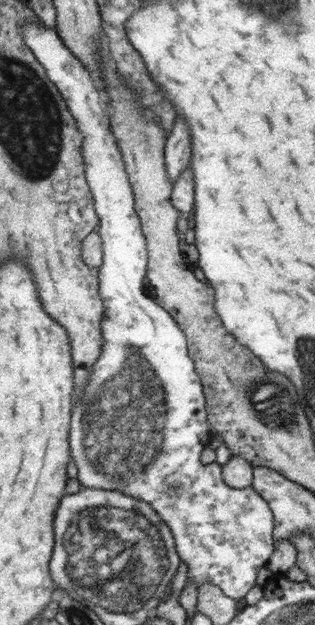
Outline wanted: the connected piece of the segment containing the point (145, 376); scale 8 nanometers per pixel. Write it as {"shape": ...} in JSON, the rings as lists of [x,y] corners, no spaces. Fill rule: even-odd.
{"shape":[[[42,21],[38,22],[24,22],[21,25],[21,36],[25,45],[28,45],[30,51],[34,54],[34,57],[43,65],[49,80],[57,87],[57,90],[61,93],[63,100],[67,103],[69,111],[75,119],[77,128],[83,135],[83,162],[85,163],[85,176],[93,197],[94,209],[96,210],[97,216],[99,217],[100,229],[98,233],[102,238],[103,244],[103,262],[98,268],[98,279],[99,279],[99,293],[102,298],[103,304],[105,305],[105,316],[101,319],[101,332],[102,332],[102,353],[98,357],[97,363],[94,363],[94,369],[92,369],[92,375],[88,379],[88,385],[84,385],[84,393],[82,396],[73,396],[73,409],[71,417],[71,425],[69,429],[69,452],[71,453],[71,459],[78,468],[77,479],[81,486],[84,488],[99,488],[104,490],[110,490],[110,492],[122,492],[129,497],[134,497],[151,505],[156,513],[161,517],[165,524],[170,528],[173,538],[175,539],[175,550],[179,555],[183,565],[187,566],[187,581],[193,581],[194,585],[197,585],[198,589],[203,583],[211,583],[217,585],[223,592],[224,595],[231,597],[235,600],[244,598],[246,593],[252,589],[255,585],[256,575],[258,575],[258,569],[264,567],[272,553],[275,550],[275,539],[273,538],[273,513],[269,508],[269,505],[260,498],[258,492],[254,491],[252,487],[246,487],[244,489],[233,489],[226,485],[221,476],[221,465],[217,462],[210,464],[202,464],[200,462],[200,455],[202,450],[209,446],[211,438],[213,436],[211,426],[207,421],[207,412],[205,406],[204,390],[202,390],[202,383],[198,374],[196,374],[194,368],[194,361],[188,356],[187,353],[187,341],[182,329],[176,323],[176,320],[160,305],[158,305],[152,298],[146,293],[147,282],[147,245],[140,227],[140,220],[136,215],[134,209],[134,198],[133,189],[126,173],[125,161],[123,155],[118,149],[116,136],[111,130],[111,123],[109,122],[109,116],[106,112],[105,98],[103,91],[99,90],[99,87],[94,83],[87,66],[85,66],[67,47],[57,32],[57,28],[49,28],[45,26]]]}

